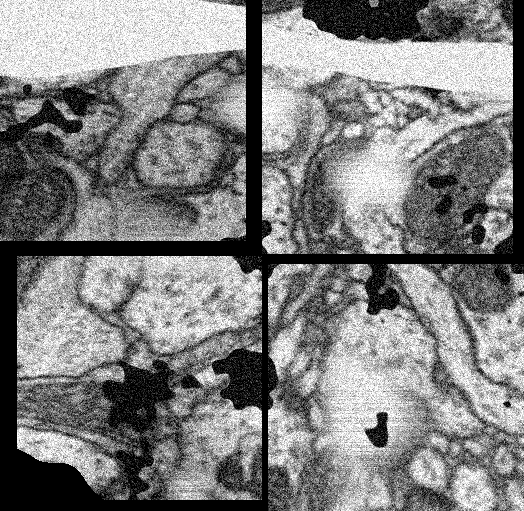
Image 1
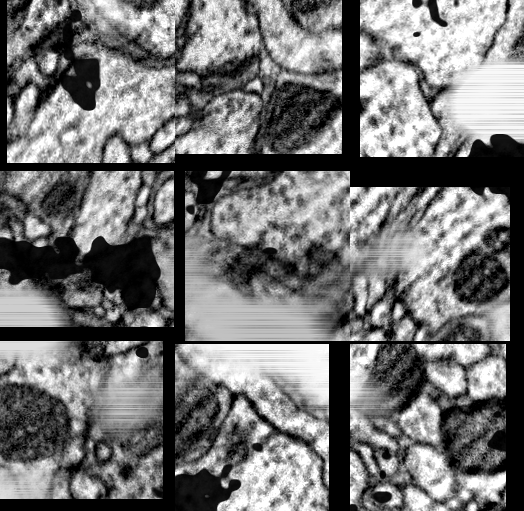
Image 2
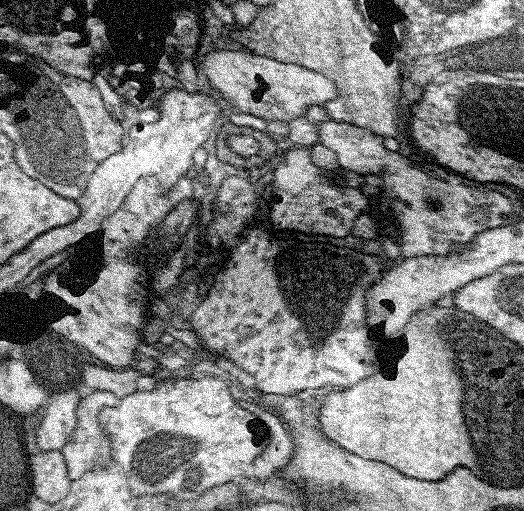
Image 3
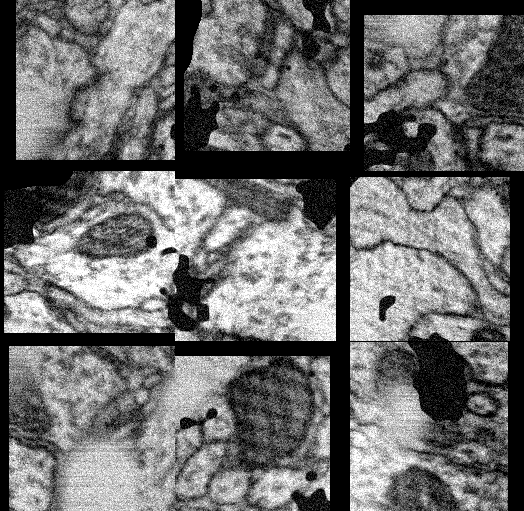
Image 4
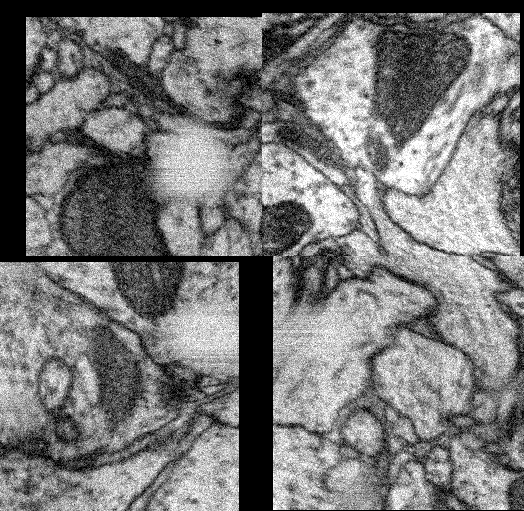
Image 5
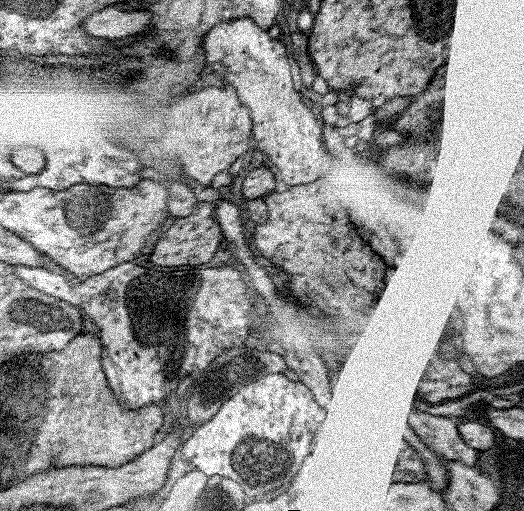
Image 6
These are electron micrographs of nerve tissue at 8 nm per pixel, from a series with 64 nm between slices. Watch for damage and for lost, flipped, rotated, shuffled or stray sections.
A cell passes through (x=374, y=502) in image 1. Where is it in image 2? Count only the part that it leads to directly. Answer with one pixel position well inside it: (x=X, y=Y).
(x=453, y=380)

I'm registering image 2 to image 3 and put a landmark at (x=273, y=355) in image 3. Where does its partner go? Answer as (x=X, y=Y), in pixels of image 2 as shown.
(x=395, y=150)

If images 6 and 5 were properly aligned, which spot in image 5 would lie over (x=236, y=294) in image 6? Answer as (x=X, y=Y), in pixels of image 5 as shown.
(x=328, y=63)

